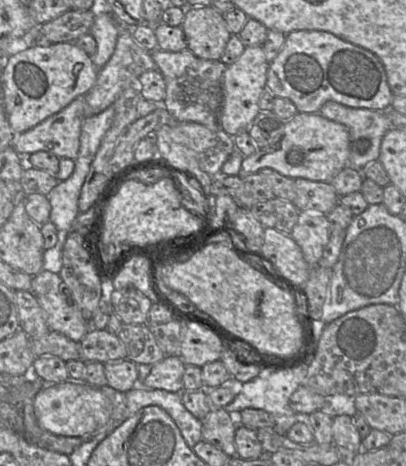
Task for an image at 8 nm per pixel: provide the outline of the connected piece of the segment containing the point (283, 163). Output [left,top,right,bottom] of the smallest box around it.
[240,112,350,182]

